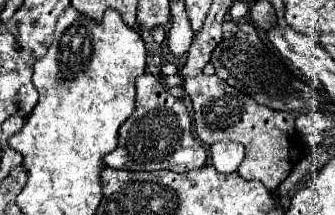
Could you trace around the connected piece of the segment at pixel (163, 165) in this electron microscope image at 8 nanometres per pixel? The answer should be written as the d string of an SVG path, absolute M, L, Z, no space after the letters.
M143 74L137 78L135 112L119 128L119 146L103 160L109 168L117 168L117 170L187 172L187 170L203 168L207 160L207 152L191 134L191 120L185 104L179 98L171 96L161 86L157 76Z

